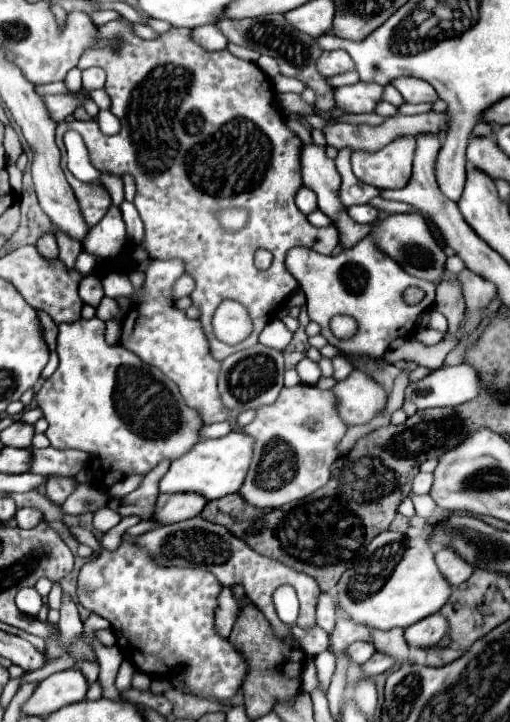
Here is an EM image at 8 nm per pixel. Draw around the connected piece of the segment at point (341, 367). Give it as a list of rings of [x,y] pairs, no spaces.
[[[334,356],[334,358],[332,358],[332,364],[334,364],[334,378],[336,378],[336,380],[346,378],[346,376],[354,370],[354,366],[350,364],[350,360],[344,358],[344,356]]]

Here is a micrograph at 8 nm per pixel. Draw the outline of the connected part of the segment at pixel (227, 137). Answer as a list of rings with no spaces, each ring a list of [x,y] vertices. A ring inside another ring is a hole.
[[[118,16],[116,20],[104,24],[104,26],[100,28],[100,34],[106,36],[106,38],[110,38],[110,36],[120,36],[120,38],[122,38],[122,48],[120,48],[118,52],[110,52],[110,50],[88,50],[88,52],[80,58],[78,68],[82,70],[82,68],[90,68],[90,66],[100,66],[100,68],[106,70],[106,74],[108,74],[106,92],[108,92],[108,96],[110,96],[110,100],[112,100],[110,110],[112,110],[112,114],[120,120],[122,130],[120,130],[116,136],[106,136],[106,134],[100,132],[96,120],[86,120],[86,122],[82,122],[82,120],[70,120],[70,122],[60,122],[60,124],[56,126],[56,144],[58,144],[58,148],[62,148],[62,146],[64,146],[64,142],[62,142],[64,132],[66,132],[66,130],[76,130],[76,132],[82,134],[84,142],[86,142],[86,146],[88,146],[88,152],[90,152],[90,160],[92,160],[92,164],[94,164],[100,172],[108,172],[108,174],[114,174],[114,176],[130,174],[130,176],[134,178],[134,182],[136,182],[136,208],[138,208],[138,212],[140,212],[140,218],[142,218],[144,230],[146,230],[146,236],[144,236],[144,242],[142,242],[142,244],[144,244],[144,248],[150,252],[150,258],[156,258],[156,260],[180,258],[180,260],[188,266],[188,274],[194,278],[195,282],[195,289],[190,295],[192,304],[198,306],[200,312],[202,312],[200,322],[202,322],[202,328],[204,328],[204,332],[206,332],[206,336],[208,336],[208,340],[210,340],[212,356],[214,356],[216,360],[224,360],[224,358],[230,356],[232,352],[238,352],[238,350],[244,350],[244,348],[254,346],[254,344],[258,342],[260,332],[262,332],[264,326],[274,318],[274,314],[276,314],[276,310],[282,306],[282,302],[286,302],[288,296],[298,288],[296,278],[288,272],[288,268],[286,268],[286,264],[284,264],[286,252],[288,252],[290,248],[296,248],[296,246],[302,244],[302,246],[306,246],[306,248],[312,248],[314,252],[320,252],[320,254],[326,254],[326,256],[328,256],[328,254],[332,254],[332,250],[338,246],[338,232],[336,232],[334,226],[328,226],[328,228],[316,228],[316,226],[312,226],[312,224],[306,220],[306,216],[304,216],[304,214],[296,208],[296,204],[294,204],[294,196],[296,196],[298,188],[302,186],[302,180],[300,180],[300,144],[302,144],[302,142],[300,142],[300,138],[286,126],[284,116],[282,116],[280,110],[276,108],[276,92],[274,92],[274,86],[272,86],[272,82],[266,78],[266,74],[264,74],[254,62],[240,60],[240,58],[232,56],[226,48],[220,50],[220,52],[208,52],[206,48],[202,48],[200,44],[196,44],[196,40],[192,38],[192,30],[190,30],[190,28],[170,28],[168,32],[156,36],[154,40],[142,40],[140,36],[134,34],[132,24],[130,24],[124,16]],[[230,206],[244,206],[244,208],[250,210],[248,226],[246,226],[244,230],[240,230],[240,232],[226,232],[226,230],[222,230],[220,222],[218,222],[216,216],[214,216],[214,212],[218,212],[220,208],[230,208]],[[260,248],[272,252],[272,256],[274,256],[274,260],[272,260],[272,264],[270,264],[268,270],[258,270],[258,268],[254,266],[254,254],[256,254],[256,250],[260,250]],[[226,298],[244,304],[244,306],[248,308],[250,318],[252,318],[252,324],[254,324],[254,332],[250,334],[250,338],[244,340],[244,342],[240,342],[238,346],[228,346],[228,344],[220,342],[220,340],[214,336],[214,332],[212,332],[212,316],[214,316],[214,310],[216,310],[218,304],[220,304],[222,300],[226,300]]]

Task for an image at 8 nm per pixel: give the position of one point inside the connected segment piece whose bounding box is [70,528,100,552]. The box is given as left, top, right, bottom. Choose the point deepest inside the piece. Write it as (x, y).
(82, 535)

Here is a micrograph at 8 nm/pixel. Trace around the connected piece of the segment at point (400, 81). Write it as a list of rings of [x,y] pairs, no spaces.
[[[396,78],[392,82],[392,86],[396,86],[396,90],[402,94],[402,98],[410,104],[420,104],[420,102],[436,102],[436,90],[418,78]]]

